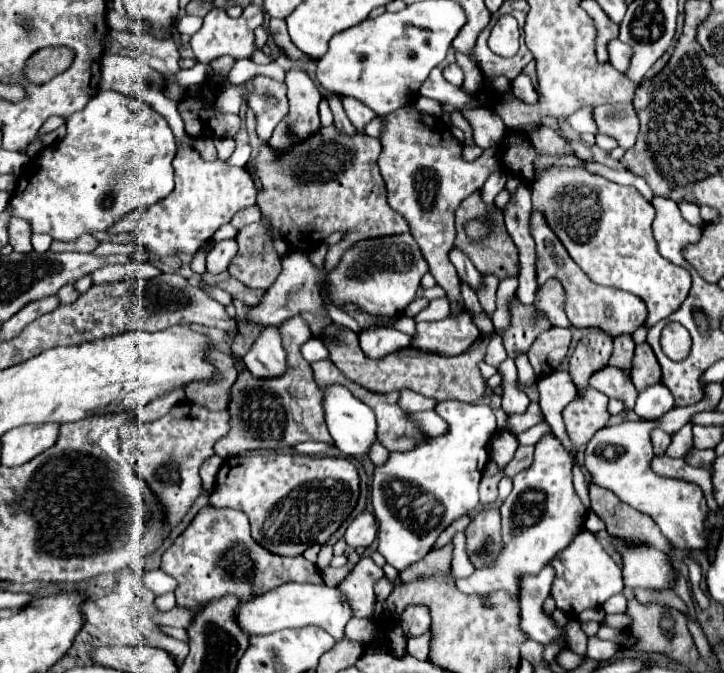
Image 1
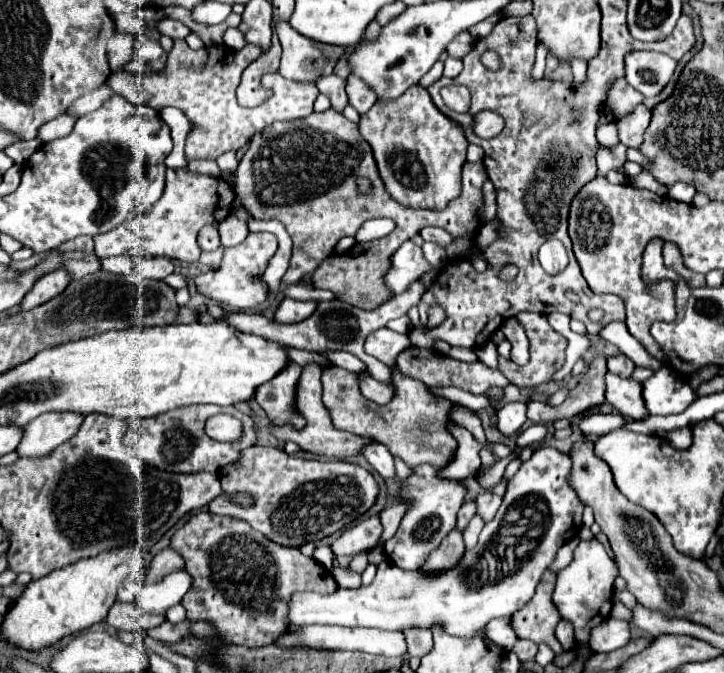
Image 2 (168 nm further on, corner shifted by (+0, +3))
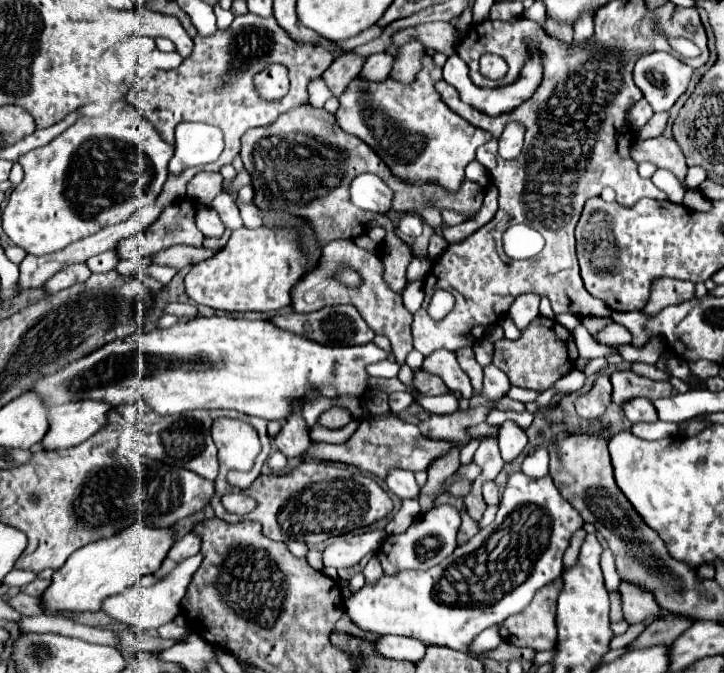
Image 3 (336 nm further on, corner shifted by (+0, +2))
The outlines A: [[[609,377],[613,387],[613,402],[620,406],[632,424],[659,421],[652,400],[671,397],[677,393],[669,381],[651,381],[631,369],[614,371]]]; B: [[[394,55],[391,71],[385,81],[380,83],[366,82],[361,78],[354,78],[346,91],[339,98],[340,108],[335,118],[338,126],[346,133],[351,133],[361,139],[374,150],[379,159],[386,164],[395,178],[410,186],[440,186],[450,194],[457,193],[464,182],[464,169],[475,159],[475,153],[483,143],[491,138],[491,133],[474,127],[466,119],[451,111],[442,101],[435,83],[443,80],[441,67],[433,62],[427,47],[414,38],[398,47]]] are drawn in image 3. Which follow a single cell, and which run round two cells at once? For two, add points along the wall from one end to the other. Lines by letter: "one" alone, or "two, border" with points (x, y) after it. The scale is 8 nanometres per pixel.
A: two, border (651, 401), (645, 397), (635, 396), (626, 399), (619, 405)
B: two, border (429, 53), (421, 60), (420, 70), (408, 85), (403, 85), (392, 78), (388, 78)

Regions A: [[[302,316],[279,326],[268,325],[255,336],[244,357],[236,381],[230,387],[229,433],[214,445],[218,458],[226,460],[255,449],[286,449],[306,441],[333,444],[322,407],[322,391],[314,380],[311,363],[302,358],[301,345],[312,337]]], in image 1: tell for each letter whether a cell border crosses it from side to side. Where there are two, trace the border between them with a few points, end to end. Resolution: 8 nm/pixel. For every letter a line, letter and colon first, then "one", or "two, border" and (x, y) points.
A: two, border (279, 326), (281, 347), (285, 353), (285, 370), (280, 375), (260, 377), (242, 365)

